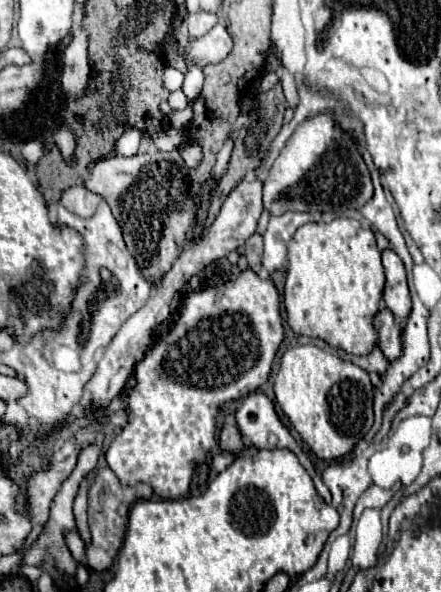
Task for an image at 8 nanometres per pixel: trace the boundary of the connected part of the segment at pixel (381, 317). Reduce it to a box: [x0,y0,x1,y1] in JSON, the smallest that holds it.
[373,304,401,360]

